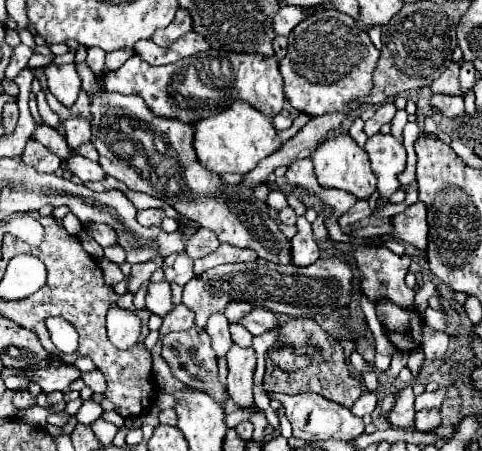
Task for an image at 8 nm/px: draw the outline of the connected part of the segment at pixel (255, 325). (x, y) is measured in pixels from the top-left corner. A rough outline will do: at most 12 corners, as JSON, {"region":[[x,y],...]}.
{"region":[[256,306],[240,320],[248,332],[260,336],[278,326],[276,314]]}

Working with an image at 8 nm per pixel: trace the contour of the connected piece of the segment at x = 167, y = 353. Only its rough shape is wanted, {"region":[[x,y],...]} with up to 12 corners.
{"region":[[204,328],[170,332],[162,358],[190,388],[224,404],[216,354]]}

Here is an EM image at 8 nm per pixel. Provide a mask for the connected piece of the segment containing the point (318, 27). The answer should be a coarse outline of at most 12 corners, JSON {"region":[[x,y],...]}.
{"region":[[316,10],[288,36],[284,94],[304,114],[372,92],[380,50]]}

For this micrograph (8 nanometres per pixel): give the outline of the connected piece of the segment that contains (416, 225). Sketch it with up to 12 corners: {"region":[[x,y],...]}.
{"region":[[426,206],[394,216],[394,238],[428,248]]}

